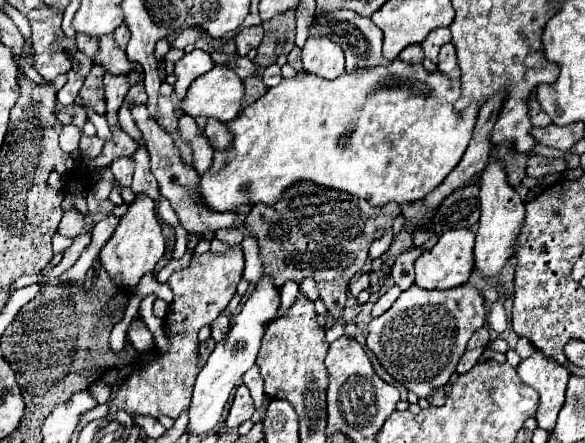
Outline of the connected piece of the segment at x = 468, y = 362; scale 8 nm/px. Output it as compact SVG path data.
M475 348L475 350L467 350L457 366L457 374L467 374L483 356L483 348Z

